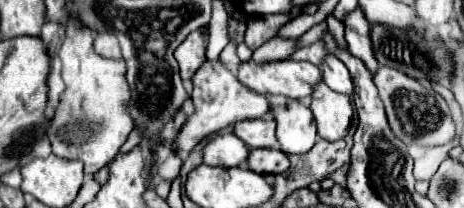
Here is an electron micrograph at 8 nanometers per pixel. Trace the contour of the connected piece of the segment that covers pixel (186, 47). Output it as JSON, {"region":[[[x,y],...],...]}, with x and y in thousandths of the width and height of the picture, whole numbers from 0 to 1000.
{"region":[[[431,144],[407,163],[384,221],[384,240],[375,250],[384,308],[388,308],[388,365],[392,385],[409,385],[409,365],[440,308],[444,269],[440,269],[440,173]]]}

